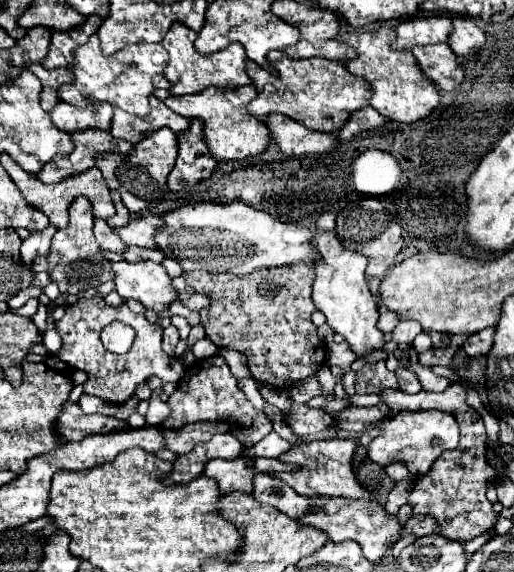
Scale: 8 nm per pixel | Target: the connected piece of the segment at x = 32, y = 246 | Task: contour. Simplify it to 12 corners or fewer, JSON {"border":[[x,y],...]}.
{"border":[[56,227],[42,235],[30,235],[20,247],[22,261],[32,265],[36,257],[48,255]]}

